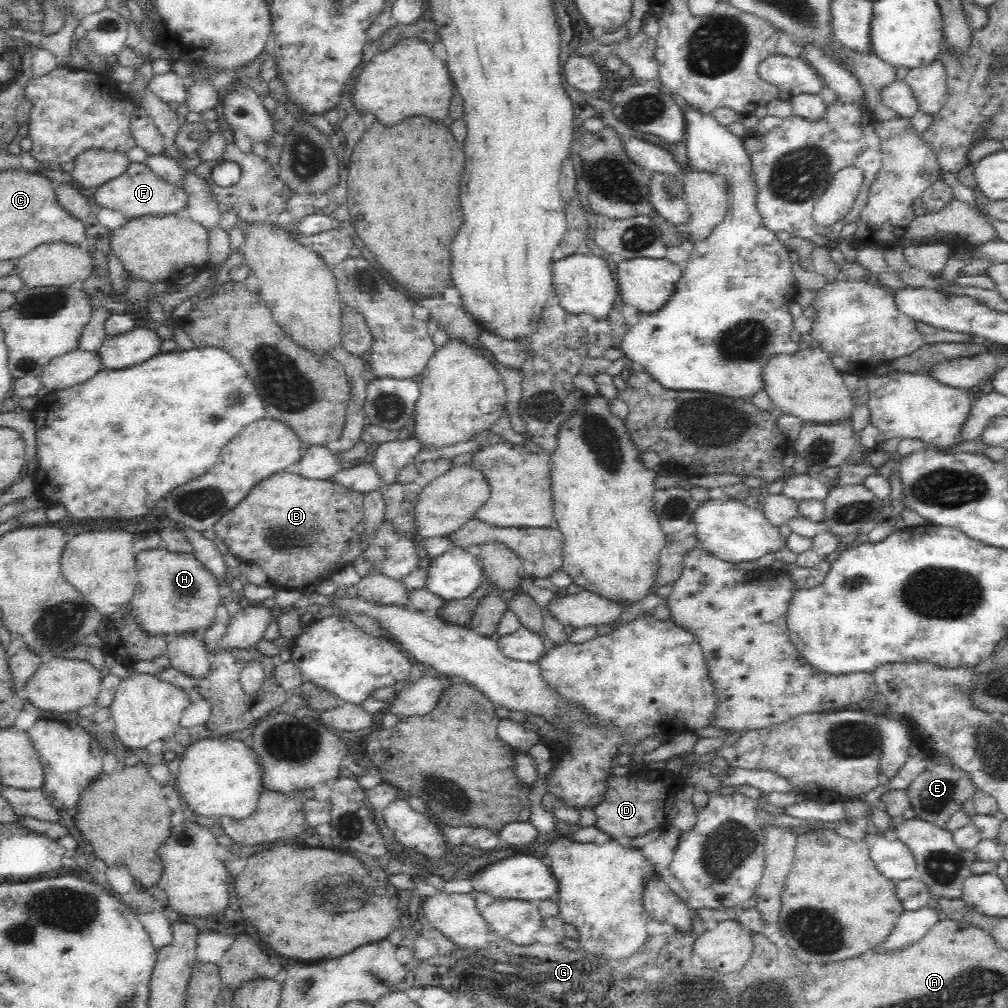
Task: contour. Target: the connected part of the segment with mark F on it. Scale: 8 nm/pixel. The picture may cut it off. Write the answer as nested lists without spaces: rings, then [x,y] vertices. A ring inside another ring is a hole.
[[[132,162],[128,172],[102,185],[94,195],[100,206],[115,210],[129,219],[144,215],[166,215],[181,212],[187,201],[185,187],[157,176],[144,162]]]

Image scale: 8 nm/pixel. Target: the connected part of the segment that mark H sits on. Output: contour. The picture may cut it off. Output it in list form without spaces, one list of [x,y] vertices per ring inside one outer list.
[[[163,544],[146,548],[134,560],[138,586],[129,603],[136,622],[148,633],[206,629],[221,604],[216,575],[190,552],[171,552]]]

